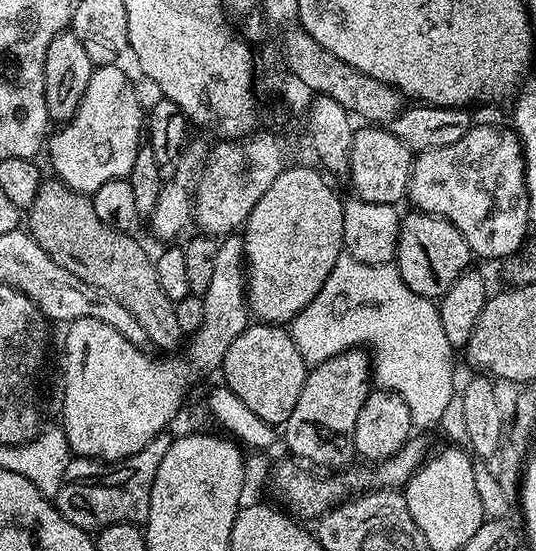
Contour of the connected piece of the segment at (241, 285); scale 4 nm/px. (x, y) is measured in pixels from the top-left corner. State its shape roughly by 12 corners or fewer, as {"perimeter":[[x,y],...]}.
{"perimeter":[[241,236],[221,238],[204,319],[189,338],[217,370],[248,324]]}

